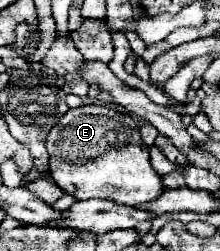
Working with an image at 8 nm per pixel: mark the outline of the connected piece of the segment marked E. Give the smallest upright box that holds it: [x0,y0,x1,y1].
[46,106,162,206]

